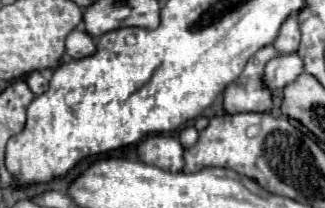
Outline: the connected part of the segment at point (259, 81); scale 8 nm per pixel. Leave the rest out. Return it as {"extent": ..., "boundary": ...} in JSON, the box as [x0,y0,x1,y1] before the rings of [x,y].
{"extent":[224,45,276,115],"boundary":[[[272,45],[262,47],[244,67],[242,75],[224,89],[224,111],[228,115],[244,113],[244,111],[258,111],[270,113],[272,91],[264,85],[264,65],[276,57],[276,49]]]}

